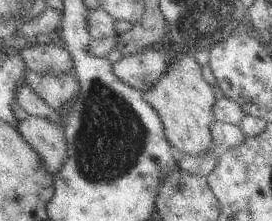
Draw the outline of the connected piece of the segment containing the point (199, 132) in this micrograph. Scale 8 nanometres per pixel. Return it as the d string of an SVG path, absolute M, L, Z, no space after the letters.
M189 52L177 53L176 58L179 62L147 92L147 100L160 112L169 142L181 156L208 153L216 148L212 133L212 126L217 120L214 111L218 101L215 88L205 80L203 65L197 62L197 58Z

